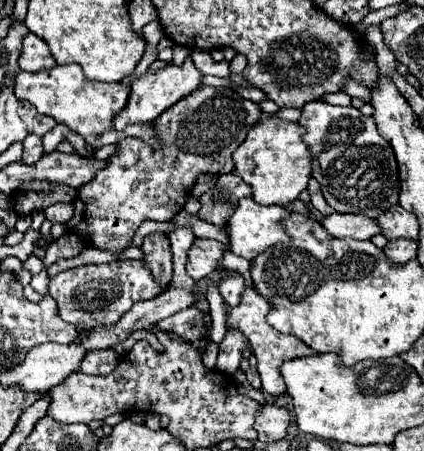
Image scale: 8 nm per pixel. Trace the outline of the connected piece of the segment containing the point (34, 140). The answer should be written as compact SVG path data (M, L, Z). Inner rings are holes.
M28 135L28 137L24 139L24 155L22 155L22 161L32 165L32 163L36 163L42 155L44 155L42 137L38 137L38 135Z

